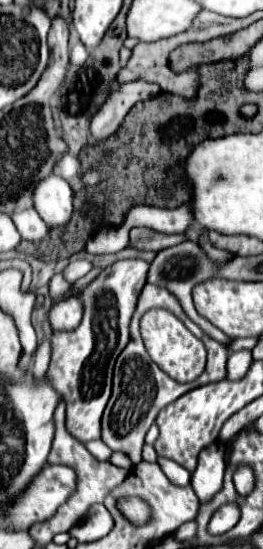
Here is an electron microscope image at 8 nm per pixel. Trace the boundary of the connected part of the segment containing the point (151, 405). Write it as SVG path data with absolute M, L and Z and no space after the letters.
M147 284L137 300L137 308L135 314L131 318L131 340L125 346L125 350L119 354L117 364L115 364L115 376L113 376L113 394L111 400L103 412L103 422L101 422L101 440L113 450L113 452L125 452L129 456L129 460L133 464L137 464L141 460L141 448L145 444L145 432L149 430L149 426L155 422L155 416L159 414L159 410L167 404L171 404L173 400L177 400L179 396L183 396L185 392L203 386L203 384L211 384L211 382L219 382L225 378L225 364L227 364L227 348L219 342L215 342L213 338L209 338L207 334L203 334L203 344L207 348L207 366L205 372L187 384L179 384L175 382L171 376L167 376L155 362L151 362L141 334L139 334L139 320L141 316L151 310L151 308L161 308L165 306L169 294L165 292L165 288L157 288Z

